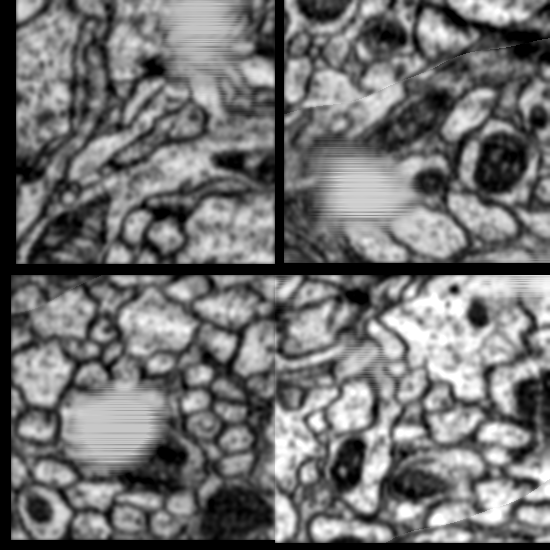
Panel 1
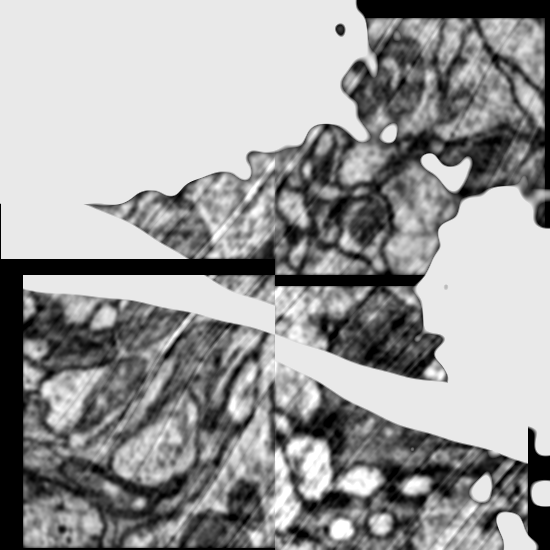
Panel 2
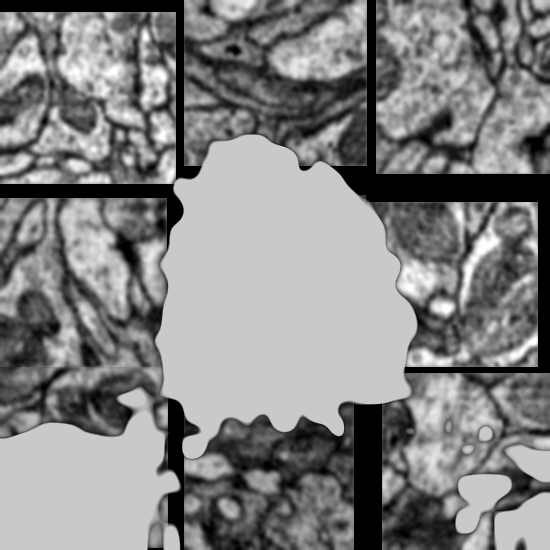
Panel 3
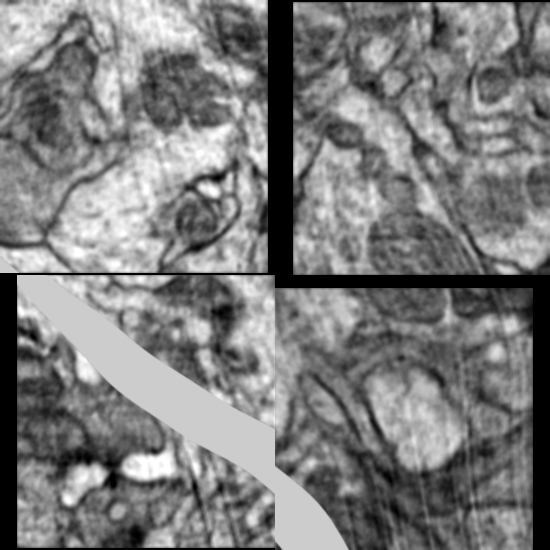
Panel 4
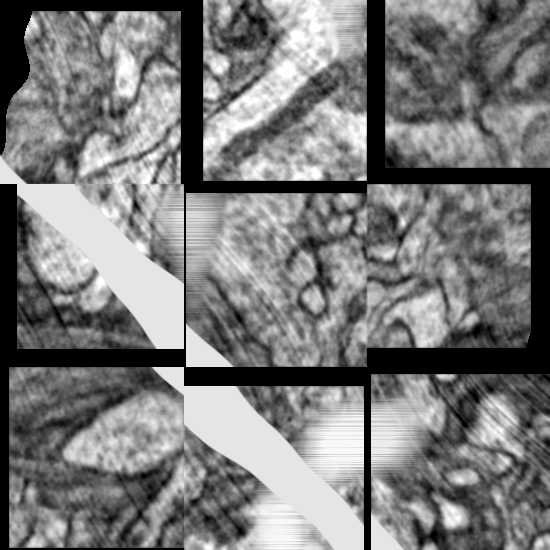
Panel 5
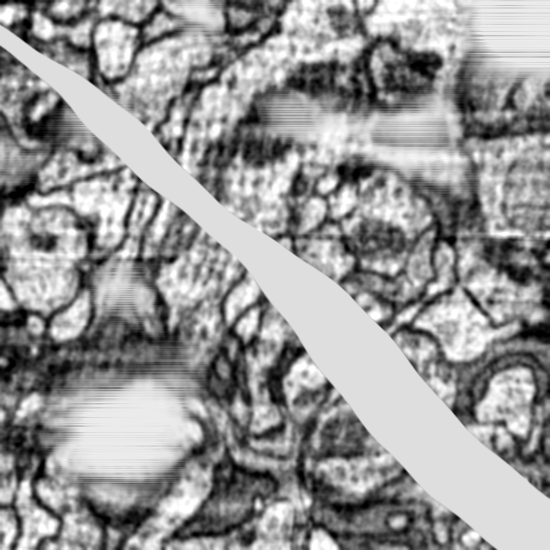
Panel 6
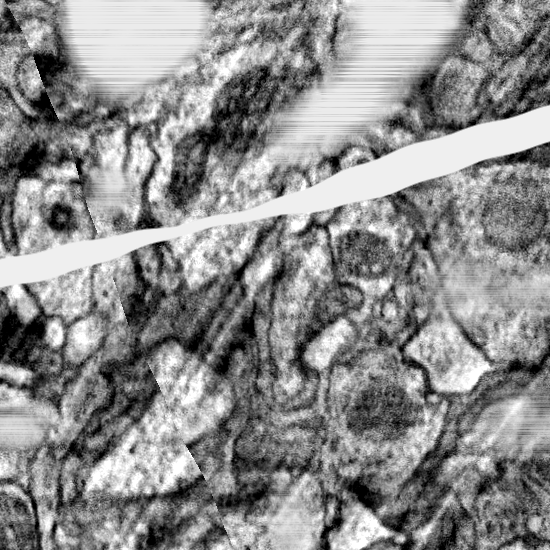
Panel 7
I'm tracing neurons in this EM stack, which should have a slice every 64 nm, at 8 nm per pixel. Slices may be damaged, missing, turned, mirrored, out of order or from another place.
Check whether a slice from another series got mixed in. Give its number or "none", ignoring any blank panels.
1

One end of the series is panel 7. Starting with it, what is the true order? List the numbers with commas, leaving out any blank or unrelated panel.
7, 6, 5, 4, 3, 2

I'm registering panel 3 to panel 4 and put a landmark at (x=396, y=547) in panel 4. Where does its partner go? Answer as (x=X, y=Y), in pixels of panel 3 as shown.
(x=334, y=147)

